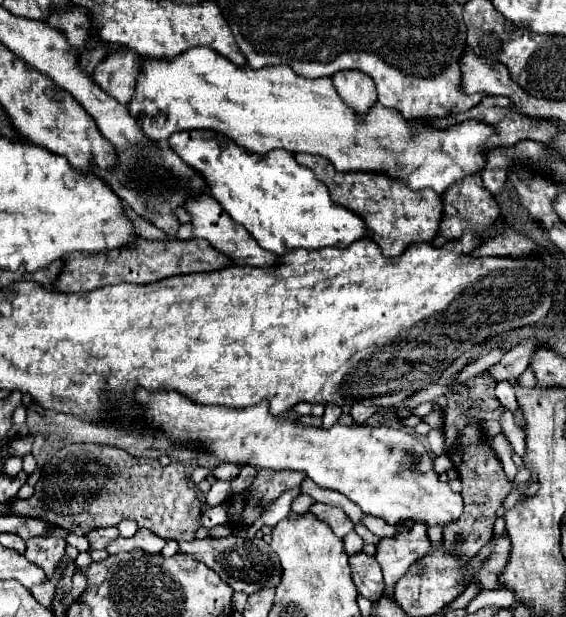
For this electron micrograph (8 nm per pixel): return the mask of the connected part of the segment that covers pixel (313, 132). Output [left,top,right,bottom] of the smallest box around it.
[127,47,495,195]

